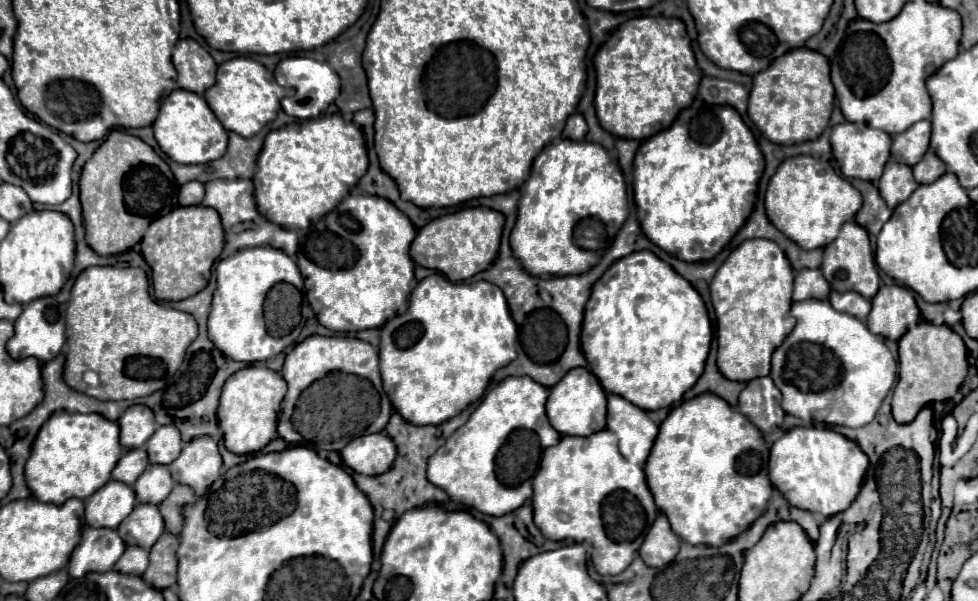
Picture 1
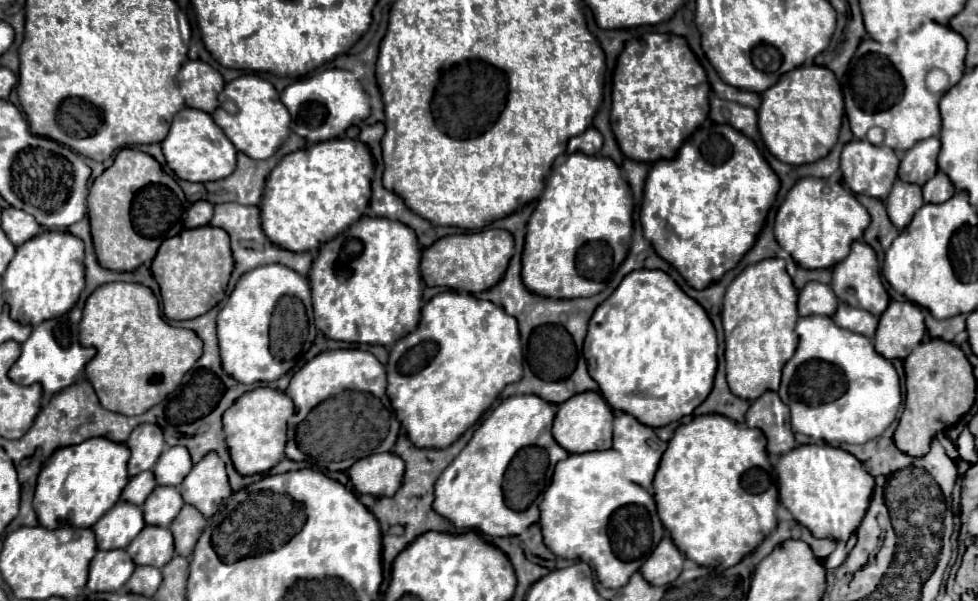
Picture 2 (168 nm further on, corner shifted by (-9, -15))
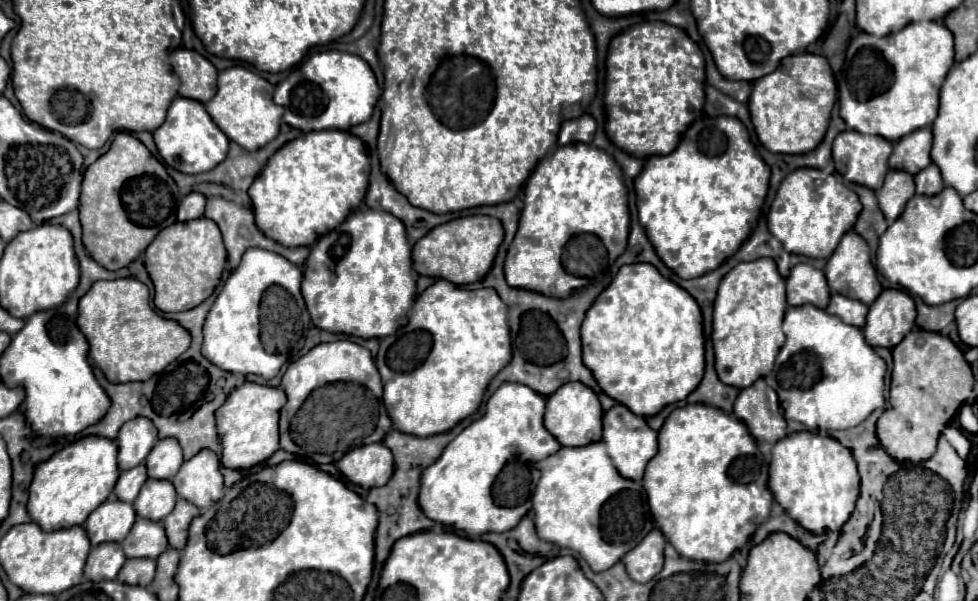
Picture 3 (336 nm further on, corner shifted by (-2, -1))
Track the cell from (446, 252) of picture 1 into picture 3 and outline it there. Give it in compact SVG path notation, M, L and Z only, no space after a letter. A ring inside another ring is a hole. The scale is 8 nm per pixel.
M470 215L434 227L412 249L414 271L434 279L446 279L454 285L470 285L490 271L496 251L504 239L502 223L488 215Z

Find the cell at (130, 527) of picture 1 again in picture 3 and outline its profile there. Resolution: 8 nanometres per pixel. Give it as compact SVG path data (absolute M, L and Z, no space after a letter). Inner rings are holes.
M140 519L134 523L134 529L130 529L126 541L120 543L126 557L148 557L156 559L160 553L168 549L168 539L162 529L160 521Z

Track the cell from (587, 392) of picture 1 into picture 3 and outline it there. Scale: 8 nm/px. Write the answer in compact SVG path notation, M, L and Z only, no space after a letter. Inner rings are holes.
M566 383L556 393L546 399L546 413L544 413L546 429L558 439L560 445L566 447L582 447L602 437L602 407L596 393L582 385L582 383Z

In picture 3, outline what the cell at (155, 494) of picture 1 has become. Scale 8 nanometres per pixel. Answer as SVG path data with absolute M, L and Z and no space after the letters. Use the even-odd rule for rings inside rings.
M148 479L142 485L142 493L138 493L138 501L134 501L134 509L138 517L146 517L150 521L162 521L176 503L176 491L170 481Z

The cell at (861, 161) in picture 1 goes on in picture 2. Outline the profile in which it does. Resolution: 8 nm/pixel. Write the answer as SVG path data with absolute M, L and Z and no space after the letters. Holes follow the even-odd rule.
M853 139L843 147L841 153L841 171L843 171L843 181L853 193L877 197L877 199L887 199L893 181L897 179L897 169L899 169L899 157L895 155L893 149L883 147L883 145L873 145L867 139Z

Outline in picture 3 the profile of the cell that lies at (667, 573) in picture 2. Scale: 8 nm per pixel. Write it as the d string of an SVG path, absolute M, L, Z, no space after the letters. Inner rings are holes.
M652 529L630 553L626 553L626 557L622 557L626 573L638 583L650 581L664 565L664 545L666 539L662 537L662 531Z

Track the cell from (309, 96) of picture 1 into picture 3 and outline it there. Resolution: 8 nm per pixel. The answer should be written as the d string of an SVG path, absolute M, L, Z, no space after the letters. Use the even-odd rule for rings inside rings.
M344 51L316 53L300 63L282 83L276 85L274 101L286 109L284 121L300 131L340 129L366 123L372 117L380 89L370 65L358 55Z

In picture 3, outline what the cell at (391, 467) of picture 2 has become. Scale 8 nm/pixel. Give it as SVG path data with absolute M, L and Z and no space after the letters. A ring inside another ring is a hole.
M384 443L362 445L348 451L336 467L354 485L364 489L382 487L394 473L394 457Z

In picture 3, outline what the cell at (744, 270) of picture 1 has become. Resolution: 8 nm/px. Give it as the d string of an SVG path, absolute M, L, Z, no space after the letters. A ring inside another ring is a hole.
M768 257L736 265L720 283L714 301L712 345L716 373L722 383L738 389L772 373L778 349L784 345L782 319L786 311L786 287L774 261Z

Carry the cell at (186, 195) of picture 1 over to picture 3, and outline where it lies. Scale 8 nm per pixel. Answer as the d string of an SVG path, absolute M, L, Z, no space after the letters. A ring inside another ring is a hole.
M200 193L186 195L178 205L178 221L190 221L190 219L202 217L204 207L206 207L206 197L204 195L200 195Z

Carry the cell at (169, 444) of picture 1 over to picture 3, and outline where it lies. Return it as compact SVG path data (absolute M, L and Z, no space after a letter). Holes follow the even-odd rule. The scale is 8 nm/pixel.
M160 439L158 445L150 451L150 457L146 457L148 477L152 479L168 479L172 481L182 465L182 447L176 439Z

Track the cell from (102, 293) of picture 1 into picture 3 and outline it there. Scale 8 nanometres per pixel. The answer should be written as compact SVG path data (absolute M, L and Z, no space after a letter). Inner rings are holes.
M116 279L116 281L98 281L90 287L90 291L80 299L78 307L78 327L86 335L90 343L90 357L104 371L110 381L126 383L126 381L146 381L154 373L162 373L172 361L176 361L190 347L190 333L182 329L176 321L168 321L160 317L150 307L150 291L138 279Z

